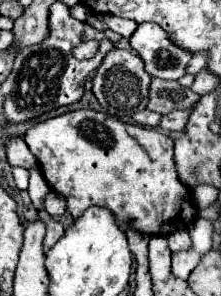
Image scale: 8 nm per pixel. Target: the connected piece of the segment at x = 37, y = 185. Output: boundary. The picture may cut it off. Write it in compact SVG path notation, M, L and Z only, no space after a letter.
M29 168L29 174L31 174L31 178L29 178L29 196L35 204L35 208L41 210L43 208L43 198L49 192L49 186L47 186L47 180L43 178L39 168Z

